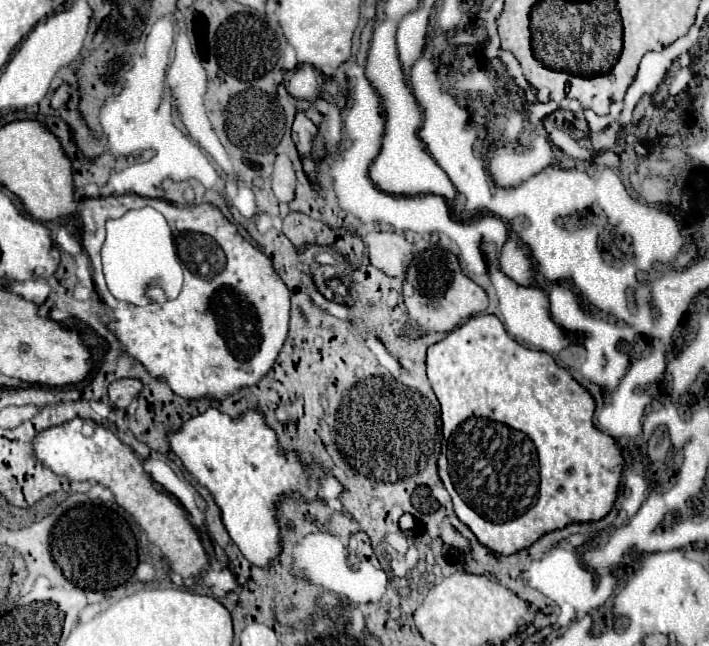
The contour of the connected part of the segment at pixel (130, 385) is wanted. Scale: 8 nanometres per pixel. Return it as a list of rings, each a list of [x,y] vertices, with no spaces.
[[[129,378],[115,380],[109,386],[109,400],[113,402],[115,410],[125,410],[135,400],[139,390],[141,390],[141,382],[139,380],[129,380]]]

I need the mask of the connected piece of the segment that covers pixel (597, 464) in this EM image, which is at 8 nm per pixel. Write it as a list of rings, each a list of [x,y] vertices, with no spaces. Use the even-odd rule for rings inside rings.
[[[473,316],[471,320],[467,320],[465,324],[461,324],[459,328],[455,328],[453,332],[449,332],[443,340],[435,342],[433,346],[427,348],[427,376],[431,382],[433,392],[439,398],[441,406],[441,421],[443,433],[443,449],[438,458],[438,474],[441,477],[447,492],[453,498],[453,508],[457,518],[469,526],[469,530],[477,536],[477,540],[491,548],[495,554],[501,556],[509,556],[515,554],[527,546],[531,546],[539,536],[543,536],[545,532],[557,530],[567,526],[569,522],[589,522],[589,520],[599,520],[603,518],[611,508],[613,502],[617,498],[617,488],[619,488],[619,478],[621,478],[621,470],[623,470],[623,456],[621,450],[617,448],[615,440],[603,432],[599,432],[593,426],[593,410],[595,410],[595,402],[589,396],[589,392],[573,380],[573,376],[565,370],[565,368],[557,368],[555,360],[547,354],[547,352],[539,352],[539,350],[529,350],[521,344],[517,344],[503,328],[503,324],[499,322],[497,316]]]

